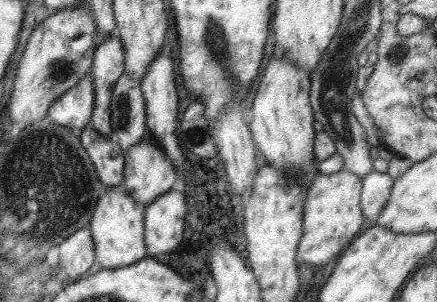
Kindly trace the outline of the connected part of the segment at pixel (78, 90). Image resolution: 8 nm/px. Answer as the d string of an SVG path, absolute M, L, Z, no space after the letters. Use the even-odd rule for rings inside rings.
M84 75L75 87L69 88L50 105L48 118L54 124L79 133L91 123L95 107L93 78Z

